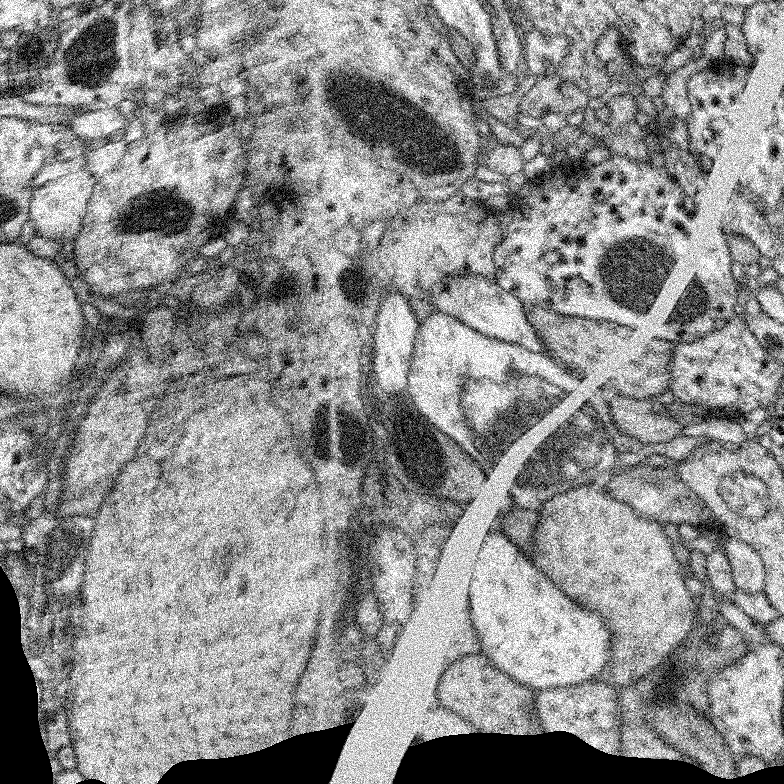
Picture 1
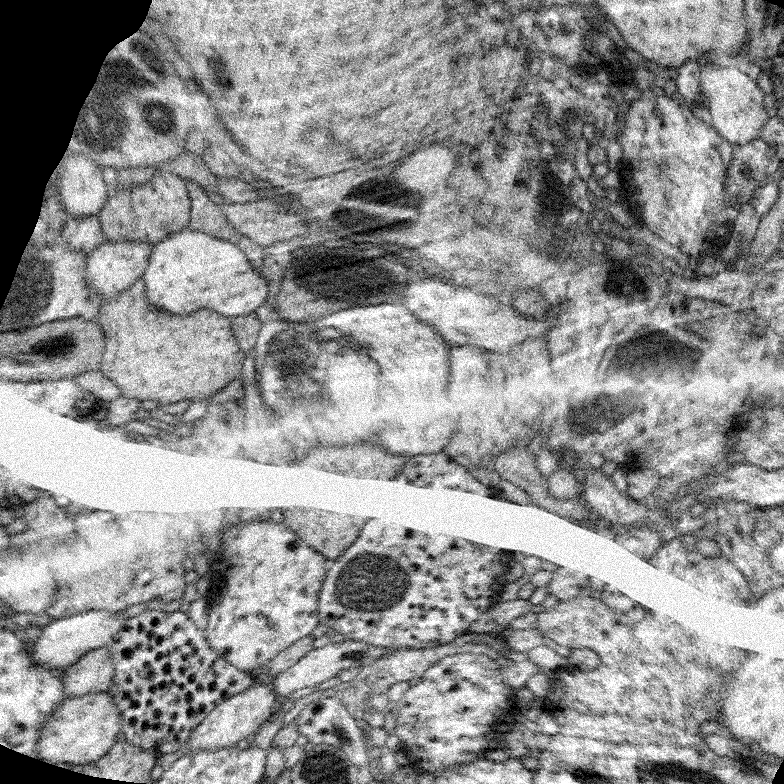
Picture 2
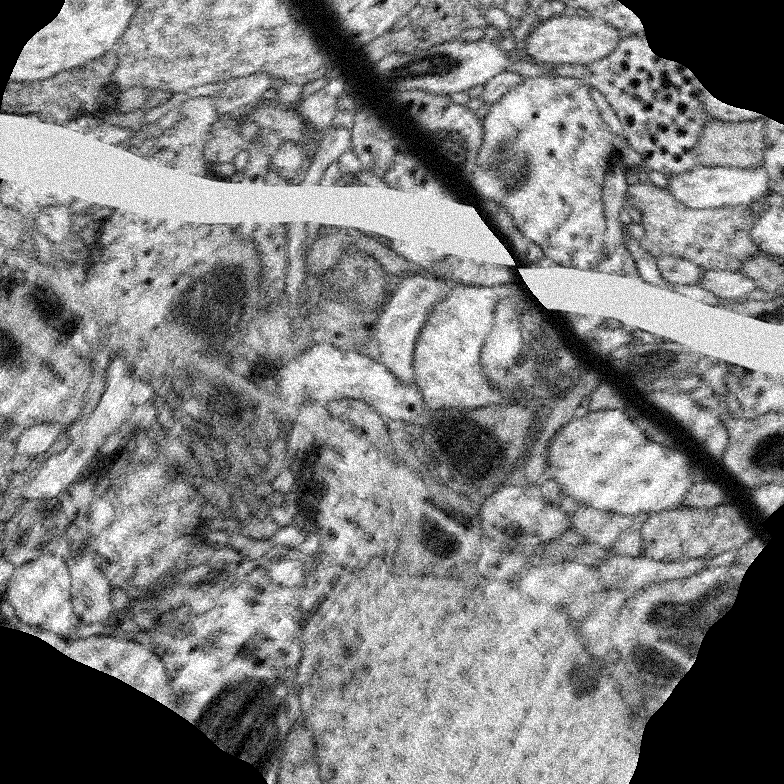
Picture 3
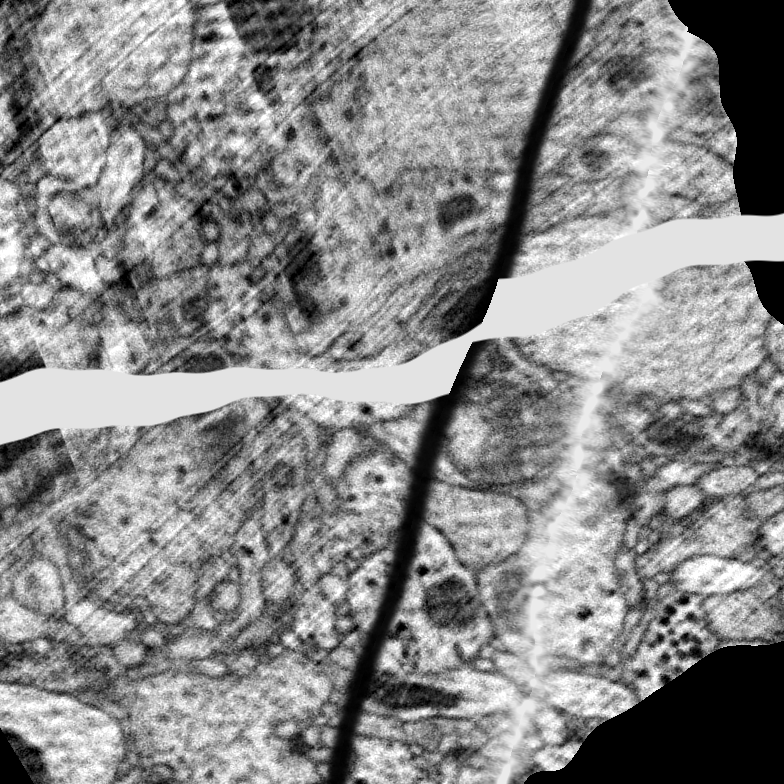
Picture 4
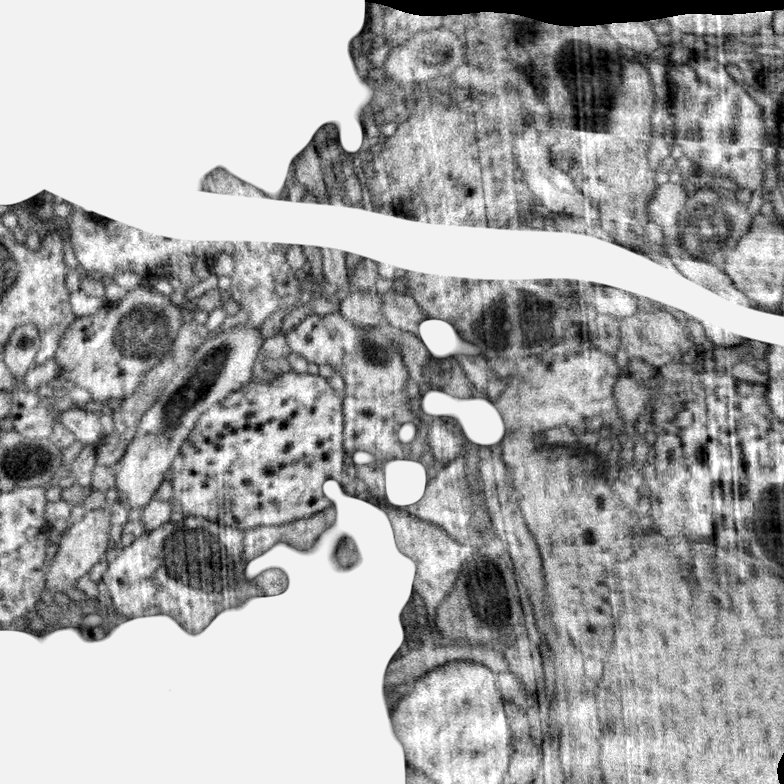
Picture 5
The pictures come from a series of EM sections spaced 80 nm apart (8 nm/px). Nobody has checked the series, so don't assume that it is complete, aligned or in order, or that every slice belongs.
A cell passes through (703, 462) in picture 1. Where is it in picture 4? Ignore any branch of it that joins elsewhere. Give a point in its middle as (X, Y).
(722, 527)

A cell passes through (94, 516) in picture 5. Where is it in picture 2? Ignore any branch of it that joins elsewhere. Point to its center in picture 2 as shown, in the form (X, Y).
(237, 716)

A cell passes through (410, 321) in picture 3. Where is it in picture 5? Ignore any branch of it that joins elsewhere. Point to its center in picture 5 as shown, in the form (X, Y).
(448, 503)

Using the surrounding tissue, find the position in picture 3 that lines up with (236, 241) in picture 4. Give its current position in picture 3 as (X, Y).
(236, 512)

